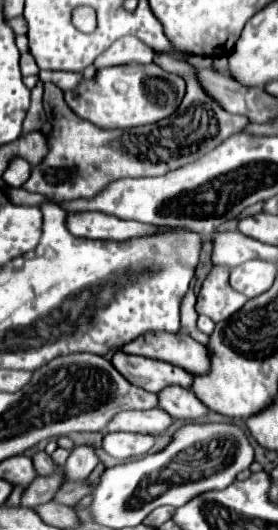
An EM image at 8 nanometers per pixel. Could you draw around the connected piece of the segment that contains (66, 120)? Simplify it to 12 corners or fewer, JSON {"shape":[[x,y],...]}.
{"shape":[[157,54],[187,94],[169,118],[103,130],[47,82],[49,154],[23,184],[53,200],[199,160],[249,120]]}

